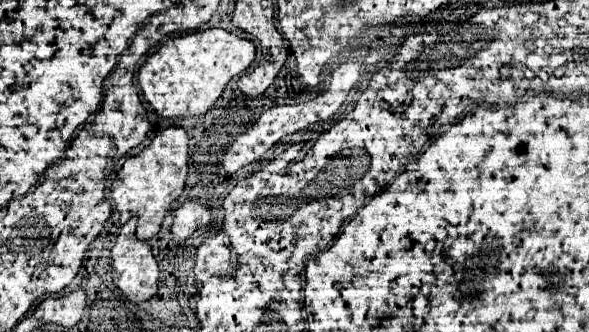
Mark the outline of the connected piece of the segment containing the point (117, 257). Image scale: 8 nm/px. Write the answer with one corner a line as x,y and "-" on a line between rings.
131,217
125,225
131,225
127,227
125,233
121,233
111,249
111,267
115,269
113,271
113,283
123,291
123,295
133,301
133,303
139,303
139,301
147,301
151,299
153,295
157,295
157,279
159,279
159,265
153,257
153,251
151,251
151,245
147,241
141,241
137,239
135,235
135,225
137,225
137,219

